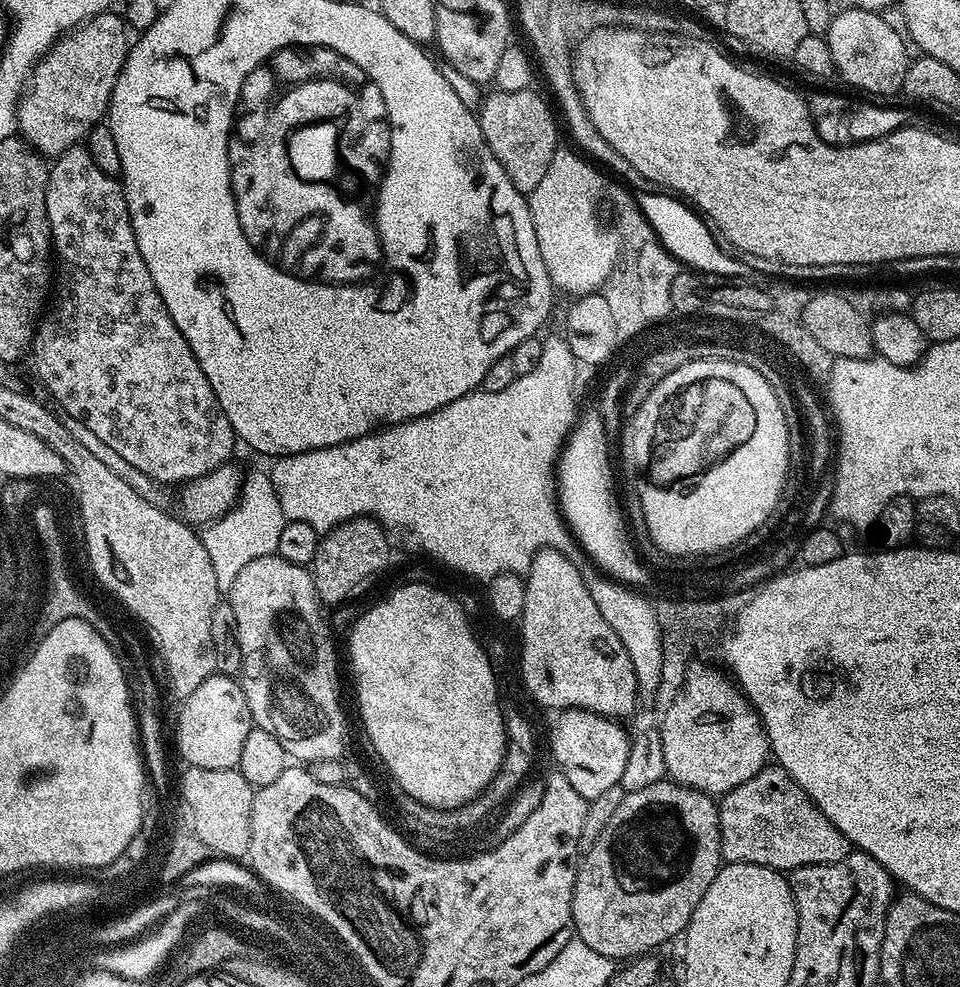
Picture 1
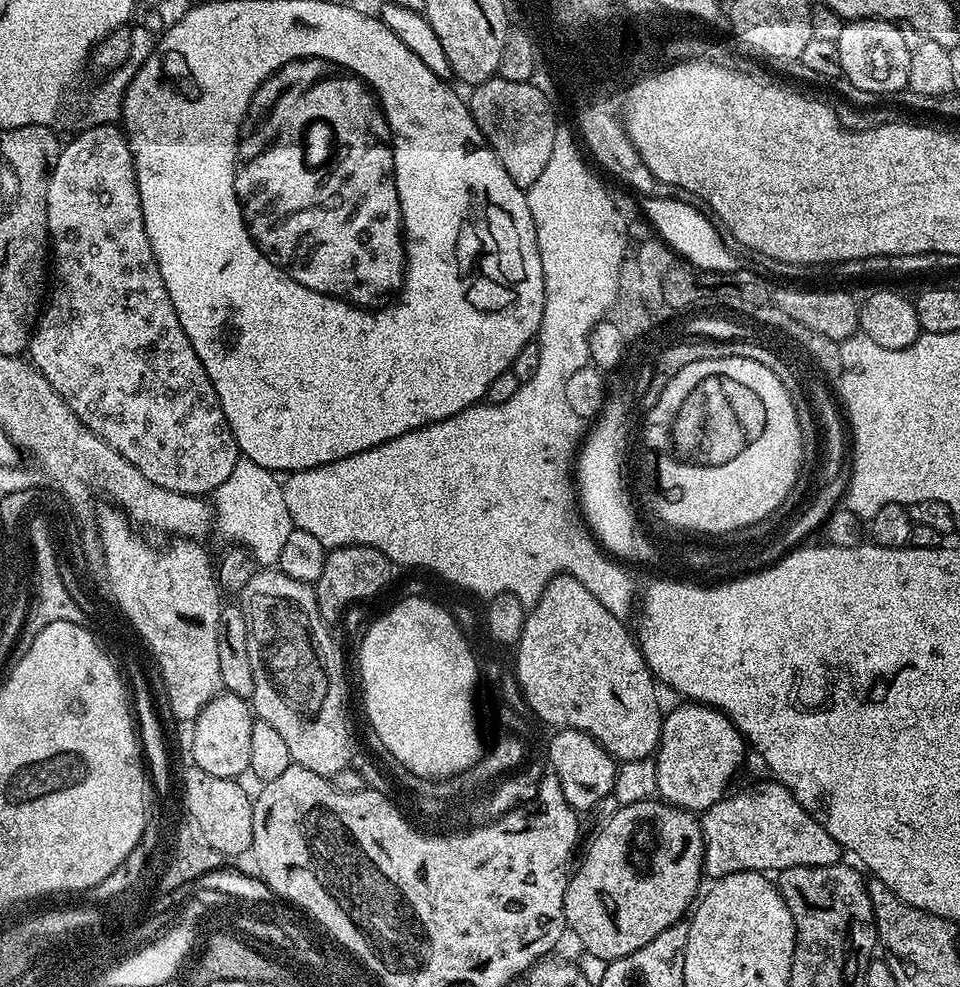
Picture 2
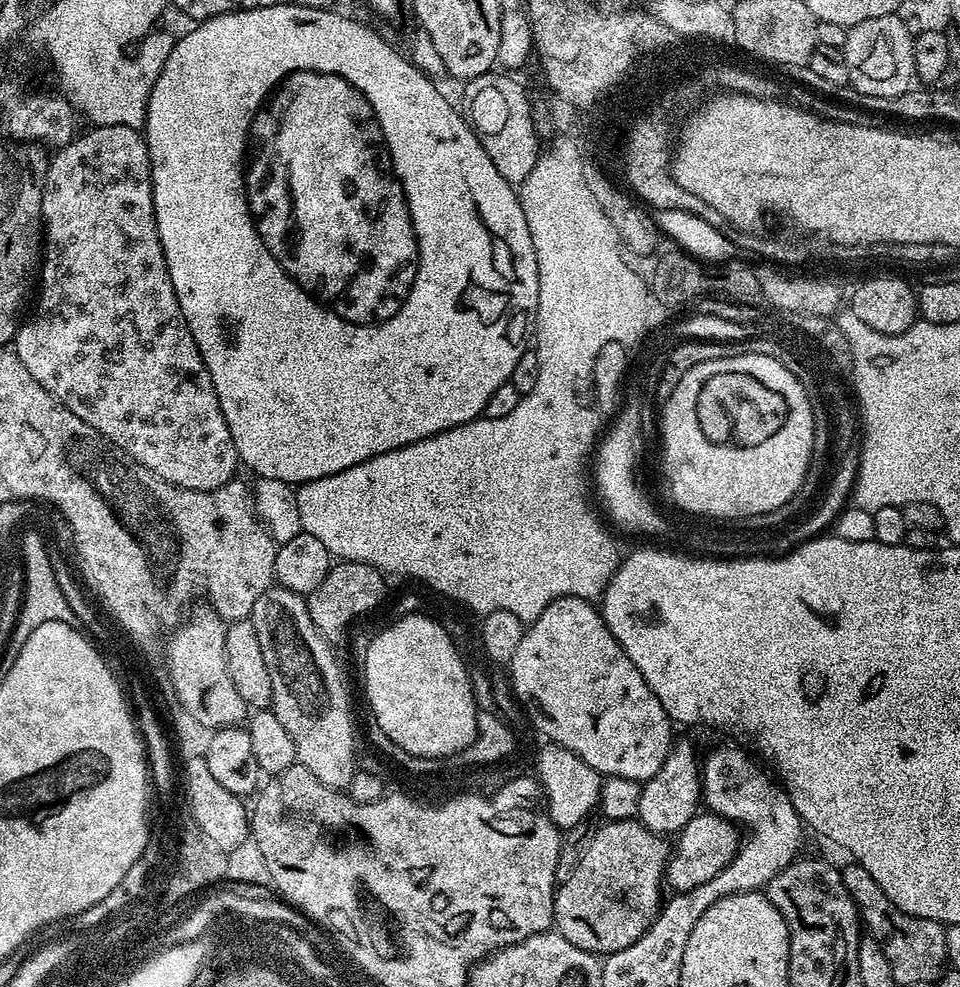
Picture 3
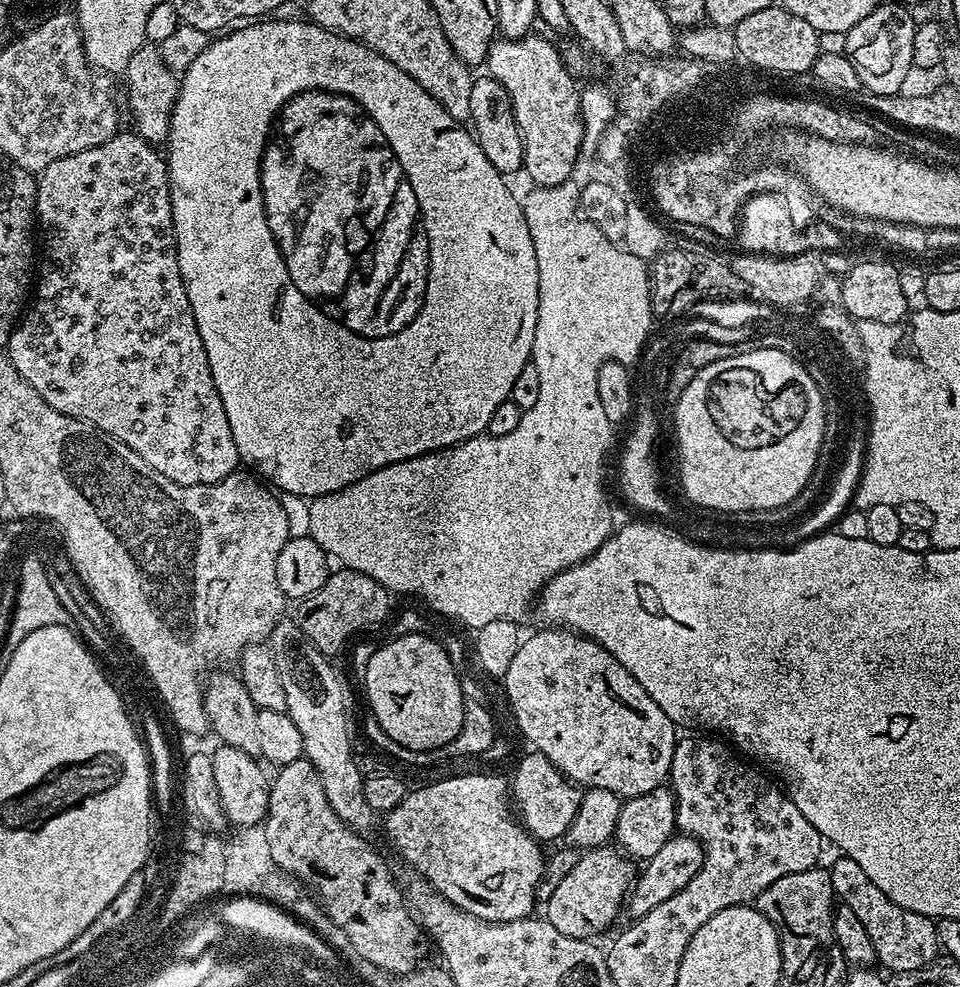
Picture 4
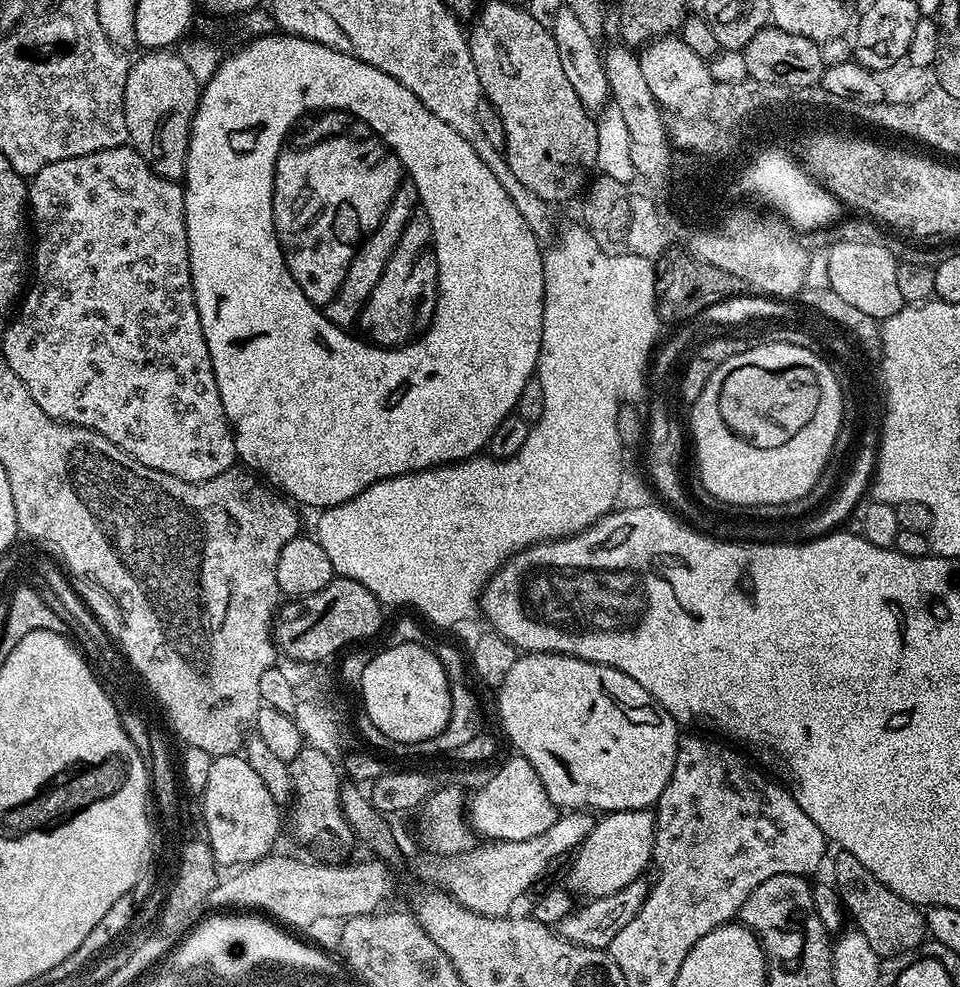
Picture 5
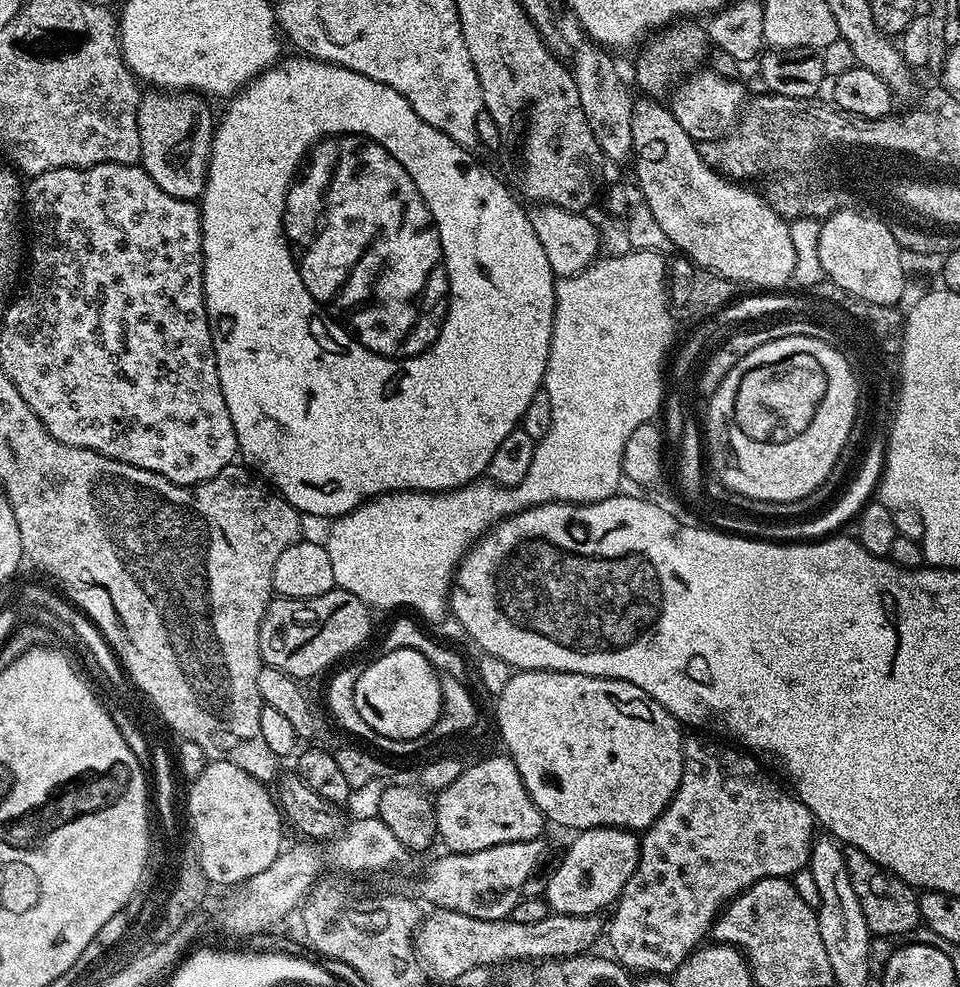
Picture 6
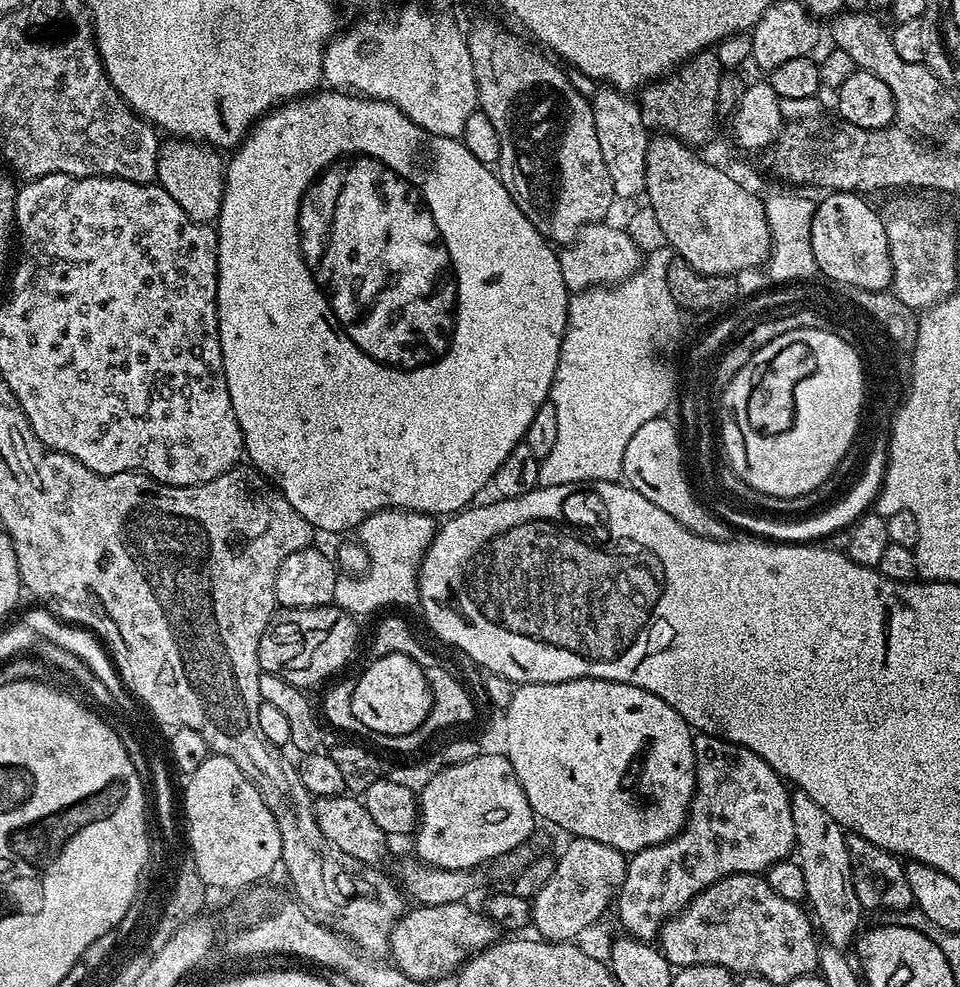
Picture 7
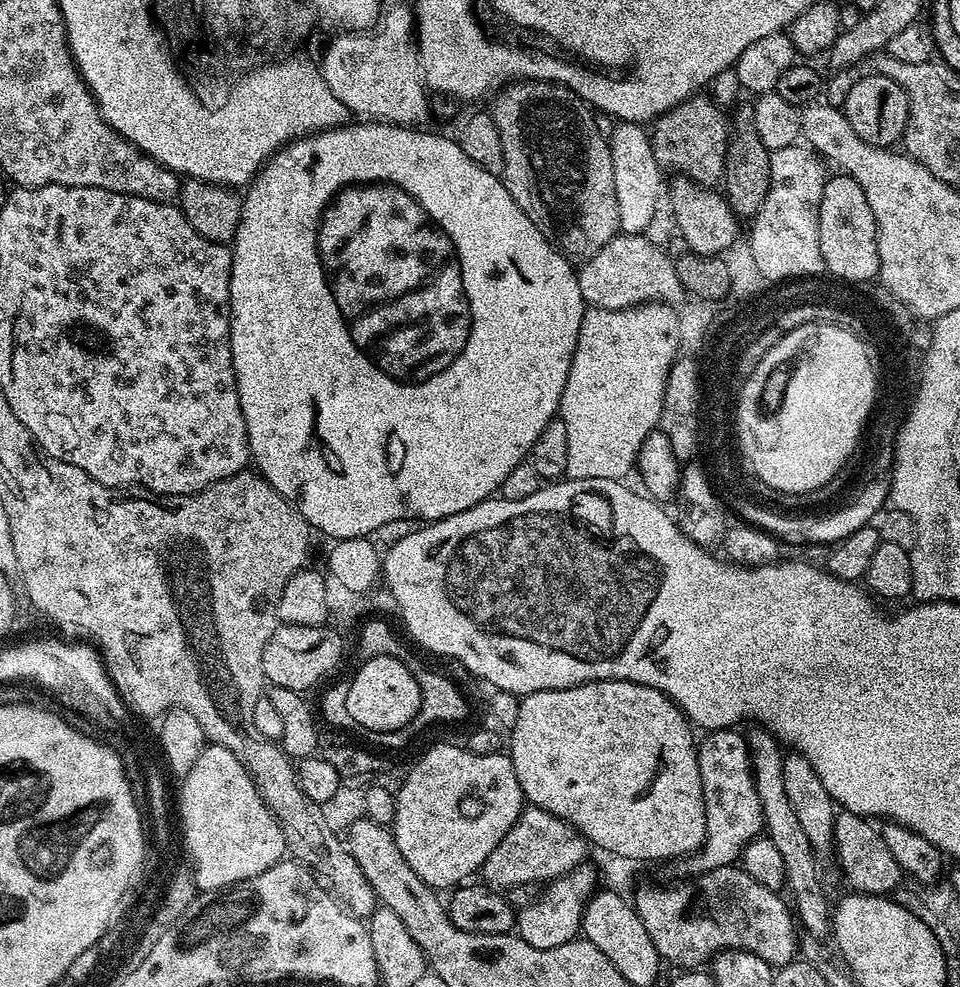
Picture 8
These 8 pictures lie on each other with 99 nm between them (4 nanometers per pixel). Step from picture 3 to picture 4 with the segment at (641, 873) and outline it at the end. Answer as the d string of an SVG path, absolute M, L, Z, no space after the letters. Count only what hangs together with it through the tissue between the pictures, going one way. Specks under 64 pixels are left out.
M619 847L590 848L579 853L576 865L557 882L548 896L546 918L554 930L570 938L592 940L622 912L622 905L636 882L638 868Z

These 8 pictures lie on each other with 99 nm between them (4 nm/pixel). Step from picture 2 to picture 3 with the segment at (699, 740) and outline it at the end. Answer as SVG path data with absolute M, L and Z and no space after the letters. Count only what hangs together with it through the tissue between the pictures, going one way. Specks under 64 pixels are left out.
M673 743L666 762L662 762L658 774L643 781L636 811L640 823L647 826L651 832L678 834L686 826L686 822L690 822L690 818L698 815L698 809L701 807L701 771L695 750L688 744Z

